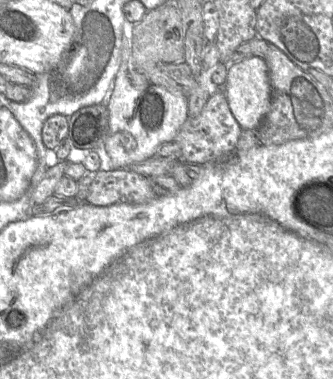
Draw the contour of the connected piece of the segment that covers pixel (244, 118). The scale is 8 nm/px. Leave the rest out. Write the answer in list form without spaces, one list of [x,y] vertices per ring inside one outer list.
[[[250,56],[237,63],[229,64],[224,94],[229,108],[243,130],[255,130],[270,109],[271,86],[266,62],[259,56]]]

